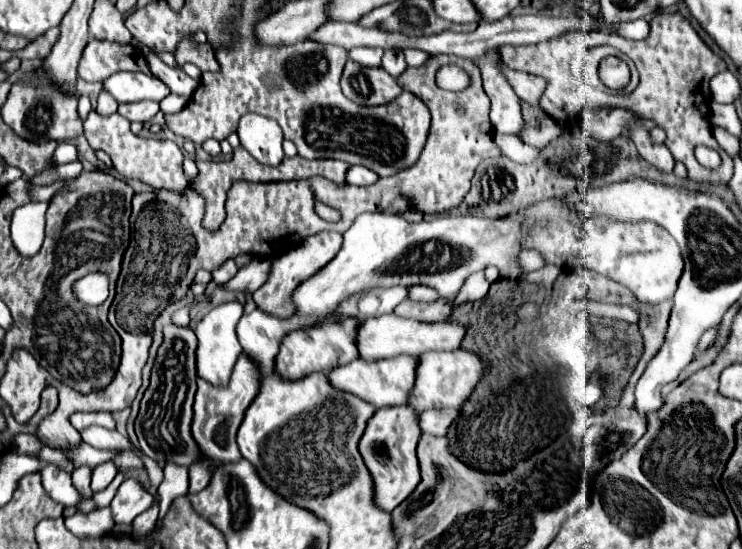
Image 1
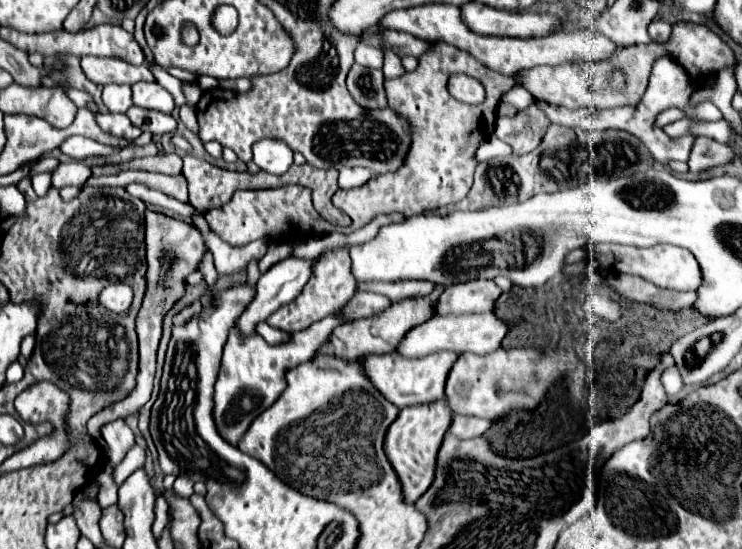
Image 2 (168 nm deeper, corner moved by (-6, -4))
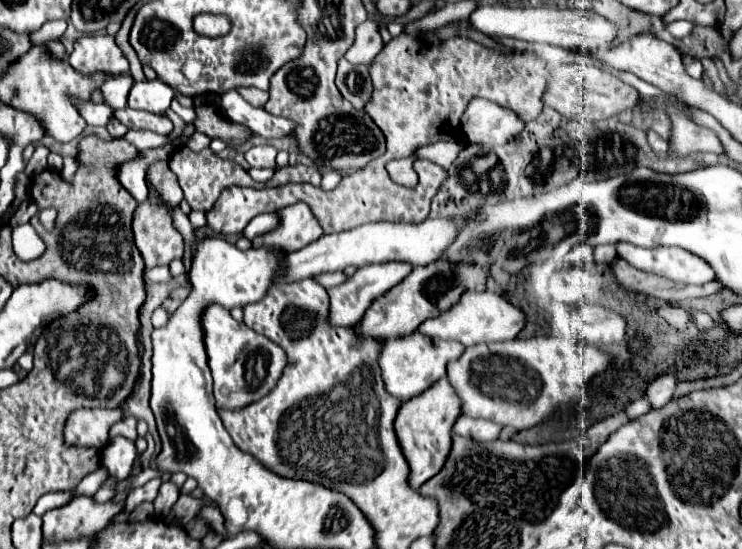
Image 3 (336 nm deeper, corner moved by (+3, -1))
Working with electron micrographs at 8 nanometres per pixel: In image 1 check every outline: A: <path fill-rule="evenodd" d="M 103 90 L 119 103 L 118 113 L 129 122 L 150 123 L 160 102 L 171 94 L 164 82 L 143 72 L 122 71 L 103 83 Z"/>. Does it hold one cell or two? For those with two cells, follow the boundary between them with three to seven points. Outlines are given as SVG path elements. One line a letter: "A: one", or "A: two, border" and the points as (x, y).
A: two, border (158, 103), (152, 100), (141, 100), (119, 104)

